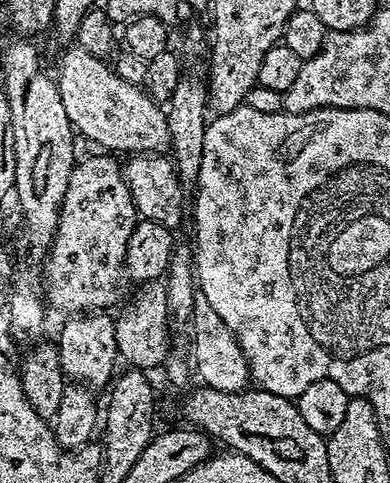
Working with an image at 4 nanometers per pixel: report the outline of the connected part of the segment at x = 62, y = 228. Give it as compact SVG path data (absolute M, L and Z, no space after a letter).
M97 155L101 156L89 156L82 164L80 161L73 165L57 234L43 265L45 300L52 311L54 308L57 312L69 312L65 314L101 314L113 310L109 308L116 309L123 300L121 295L127 285L127 246L131 242L131 234L138 226L139 215L129 185L123 179L122 165L117 165L112 155Z

